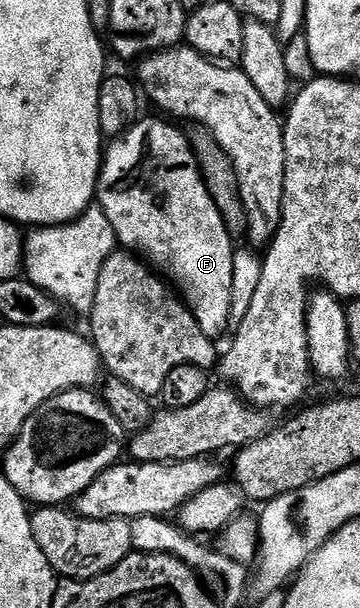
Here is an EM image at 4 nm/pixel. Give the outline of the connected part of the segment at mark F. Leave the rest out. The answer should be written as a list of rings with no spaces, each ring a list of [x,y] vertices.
[[[138,119],[104,149],[95,200],[107,214],[118,245],[130,253],[140,253],[164,273],[199,322],[199,330],[217,342],[229,328],[229,315],[235,312],[235,240],[223,226],[215,202],[211,202],[188,135],[168,124],[173,123],[168,119],[145,119]]]

